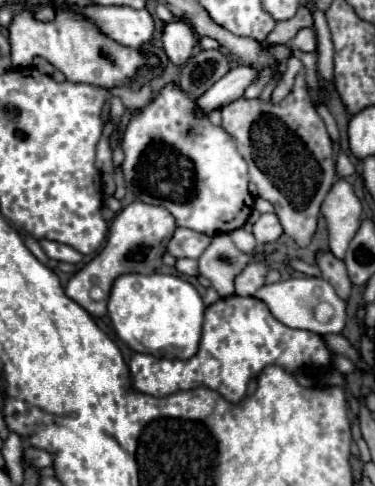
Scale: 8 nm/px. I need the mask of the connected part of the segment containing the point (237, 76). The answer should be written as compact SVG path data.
M237 65L225 77L221 77L205 95L197 99L197 111L201 115L209 113L211 109L221 109L229 101L235 101L245 93L245 89L255 81L259 69L255 65Z

